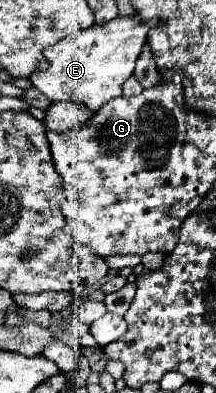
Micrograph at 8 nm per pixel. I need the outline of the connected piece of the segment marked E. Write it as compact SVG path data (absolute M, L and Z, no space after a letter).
M116 16L106 24L92 26L78 34L70 34L62 38L56 46L44 50L50 68L46 72L32 74L32 86L46 94L52 102L76 100L96 112L112 98L122 96L122 84L134 74L134 64L142 52L148 30L158 24L160 20L156 18L142 22L132 16Z

